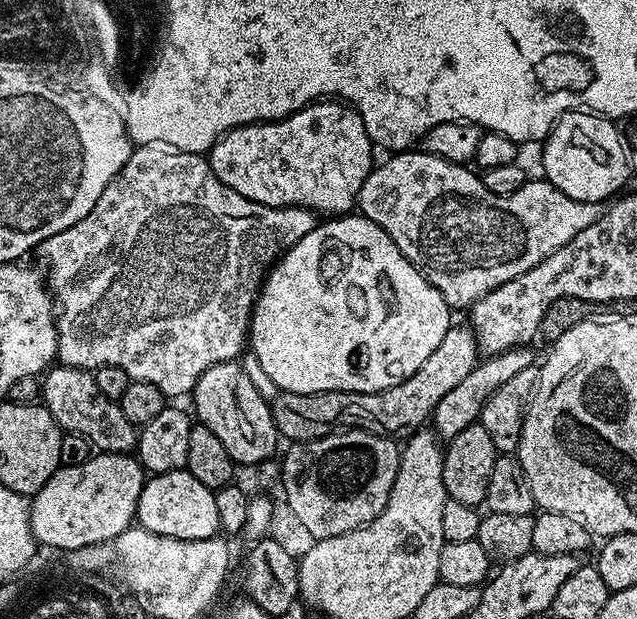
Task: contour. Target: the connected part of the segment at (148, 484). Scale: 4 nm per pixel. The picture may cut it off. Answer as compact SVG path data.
M186 468L151 474L141 488L135 517L138 525L144 526L149 532L177 540L205 540L220 533L215 491L201 484Z

